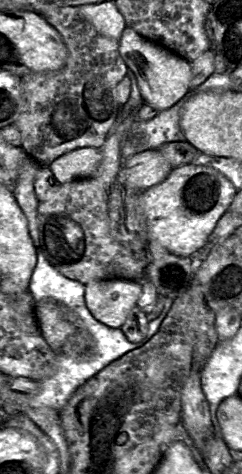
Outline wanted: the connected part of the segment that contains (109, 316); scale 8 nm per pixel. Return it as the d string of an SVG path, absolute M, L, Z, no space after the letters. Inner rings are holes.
M95 280L85 284L85 302L98 321L110 328L120 328L142 291L142 281Z

